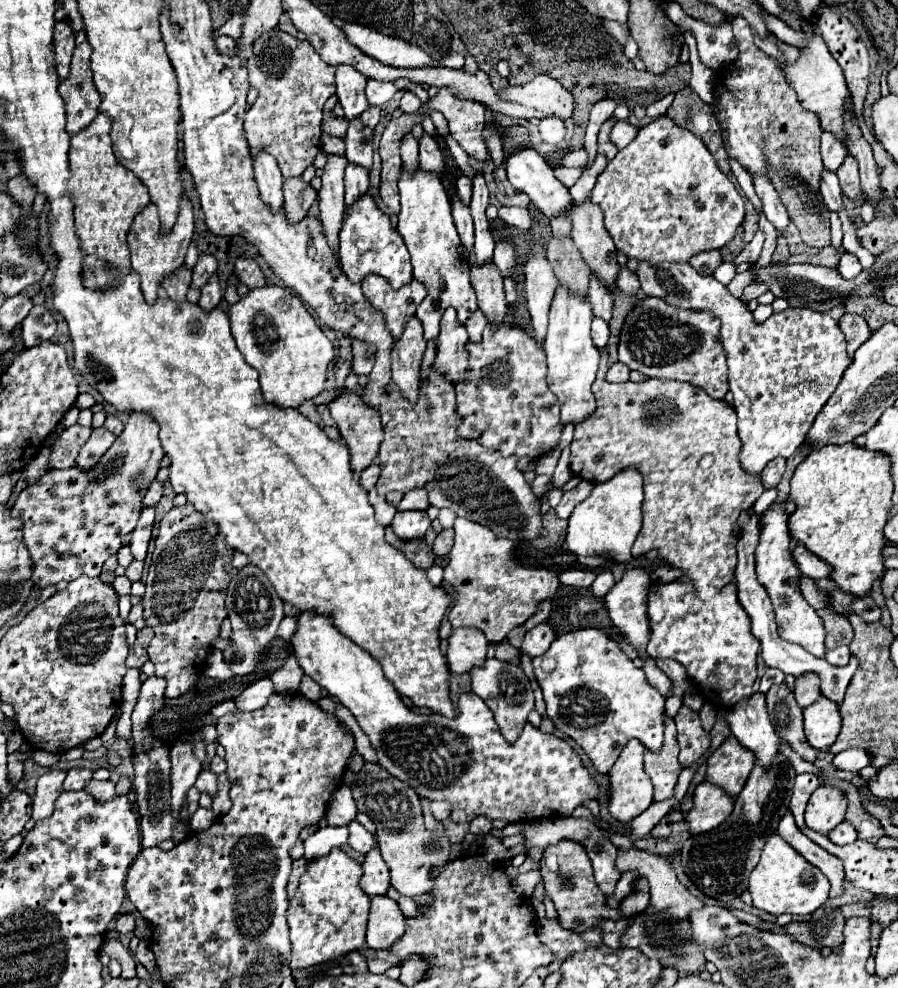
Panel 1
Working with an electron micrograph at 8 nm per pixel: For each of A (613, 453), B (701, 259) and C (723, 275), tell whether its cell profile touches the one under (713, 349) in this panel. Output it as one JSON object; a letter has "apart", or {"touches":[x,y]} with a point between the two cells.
{"A":{"touches":[691,384]},"B":"apart","C":"apart"}

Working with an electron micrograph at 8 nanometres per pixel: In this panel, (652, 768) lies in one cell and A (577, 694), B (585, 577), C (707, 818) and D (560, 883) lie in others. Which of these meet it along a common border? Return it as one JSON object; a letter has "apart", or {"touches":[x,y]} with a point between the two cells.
{"A":{"touches":[662,737]},"B":"apart","C":"apart","D":"apart"}

